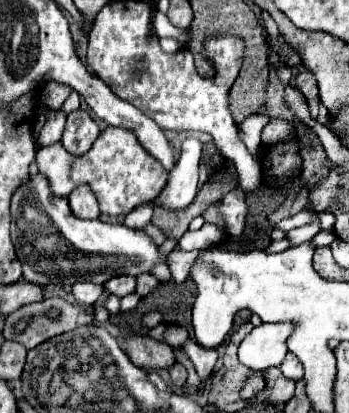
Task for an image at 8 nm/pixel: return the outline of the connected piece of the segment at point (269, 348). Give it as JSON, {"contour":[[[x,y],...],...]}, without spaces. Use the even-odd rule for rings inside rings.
{"contour":[[[260,324],[254,328],[238,348],[238,360],[252,370],[266,370],[280,366],[288,346],[286,340],[294,332],[290,324]]]}

